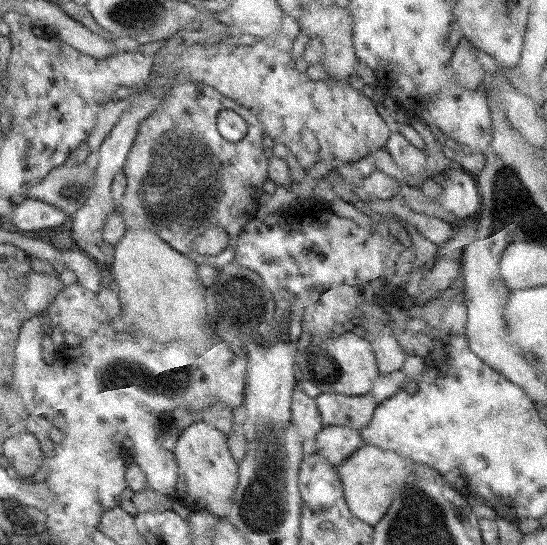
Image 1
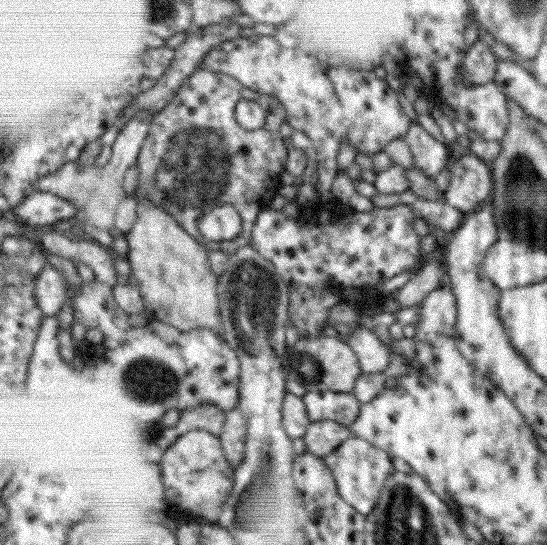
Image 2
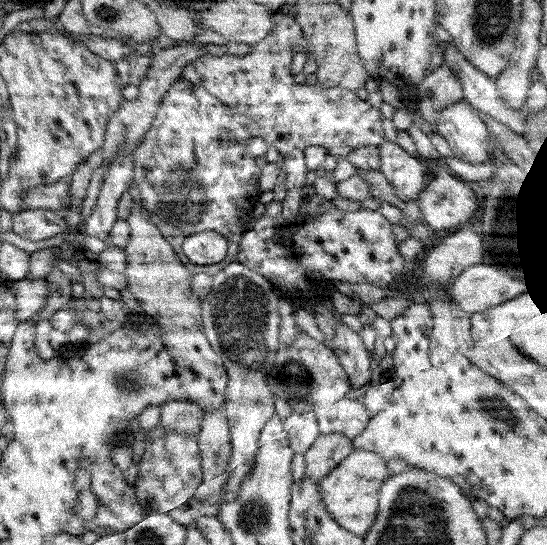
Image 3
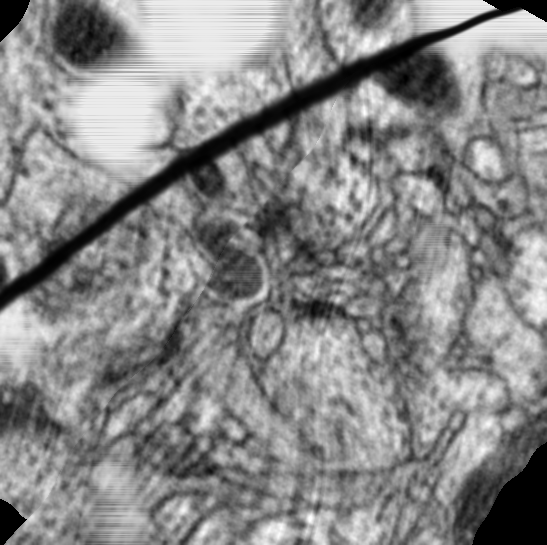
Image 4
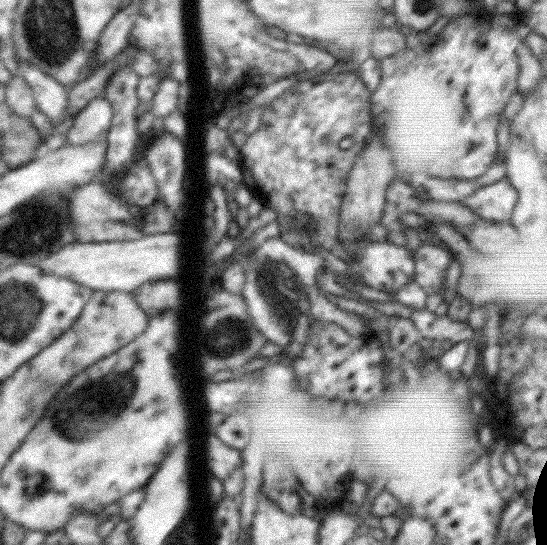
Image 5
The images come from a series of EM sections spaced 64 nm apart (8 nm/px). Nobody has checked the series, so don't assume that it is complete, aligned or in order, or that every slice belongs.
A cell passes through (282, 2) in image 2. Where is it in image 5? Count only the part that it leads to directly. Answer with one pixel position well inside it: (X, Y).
(295, 10)

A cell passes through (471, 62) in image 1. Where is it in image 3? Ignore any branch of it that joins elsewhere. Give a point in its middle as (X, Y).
(441, 87)

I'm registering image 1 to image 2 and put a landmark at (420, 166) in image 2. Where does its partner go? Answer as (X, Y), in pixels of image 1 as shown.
(403, 176)

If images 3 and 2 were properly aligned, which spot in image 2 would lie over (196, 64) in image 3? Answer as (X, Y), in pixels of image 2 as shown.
(219, 51)

